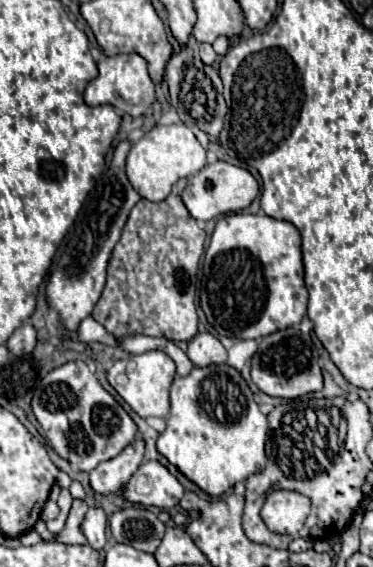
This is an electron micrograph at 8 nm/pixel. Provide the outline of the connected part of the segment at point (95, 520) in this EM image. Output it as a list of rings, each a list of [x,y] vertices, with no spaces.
[[[88,509],[82,521],[82,533],[88,539],[88,545],[94,549],[102,549],[106,545],[106,515],[102,509]]]

